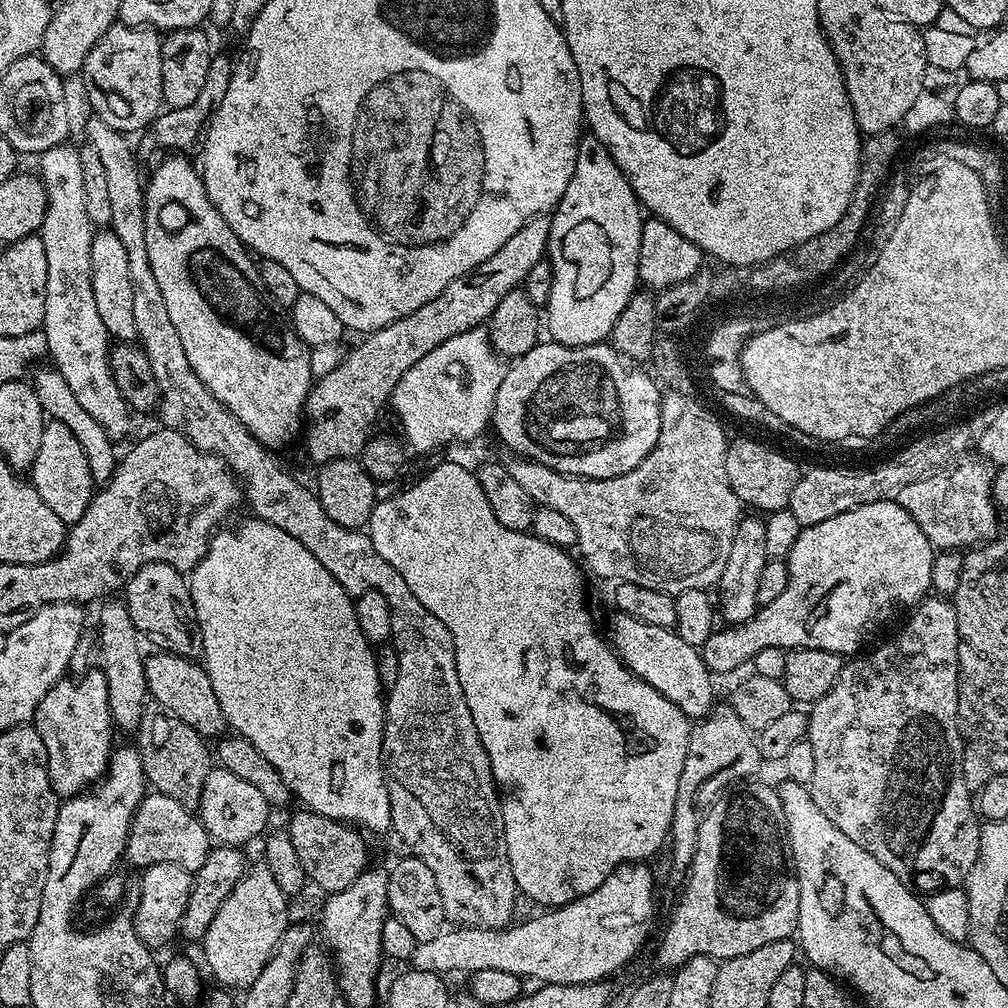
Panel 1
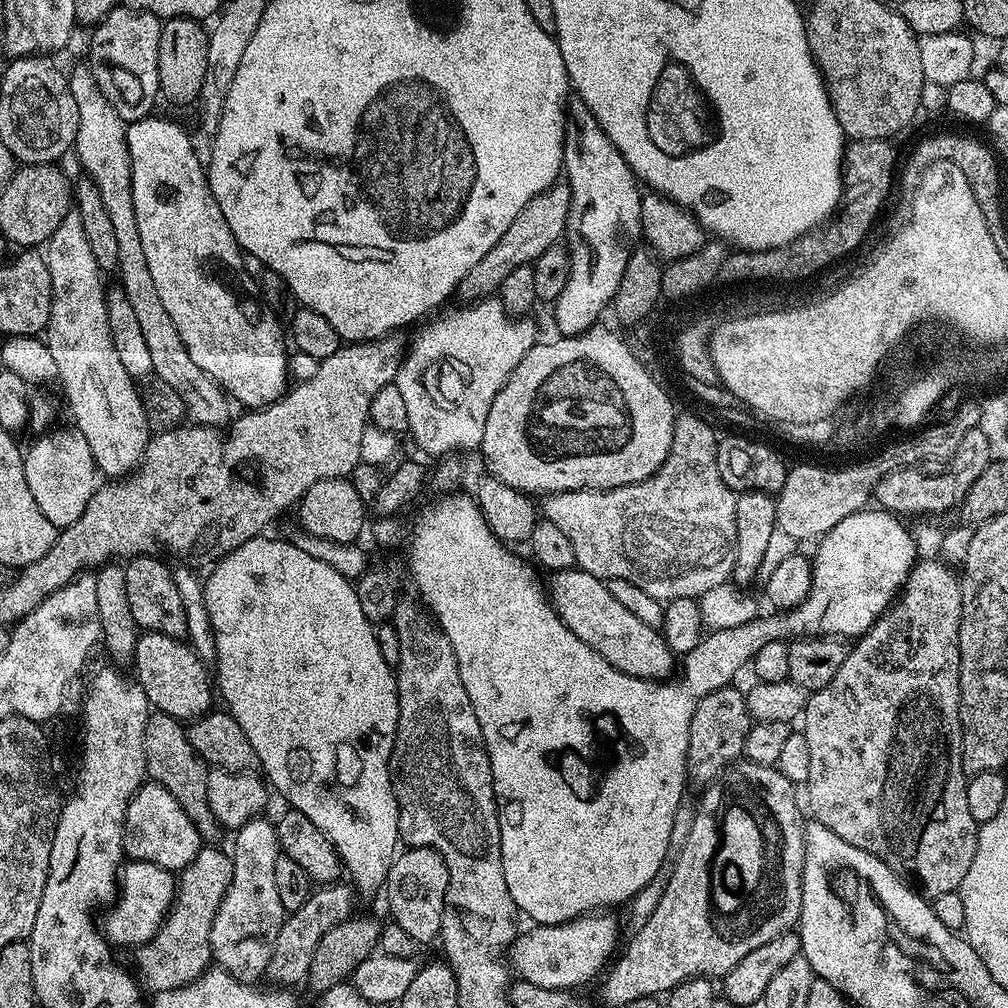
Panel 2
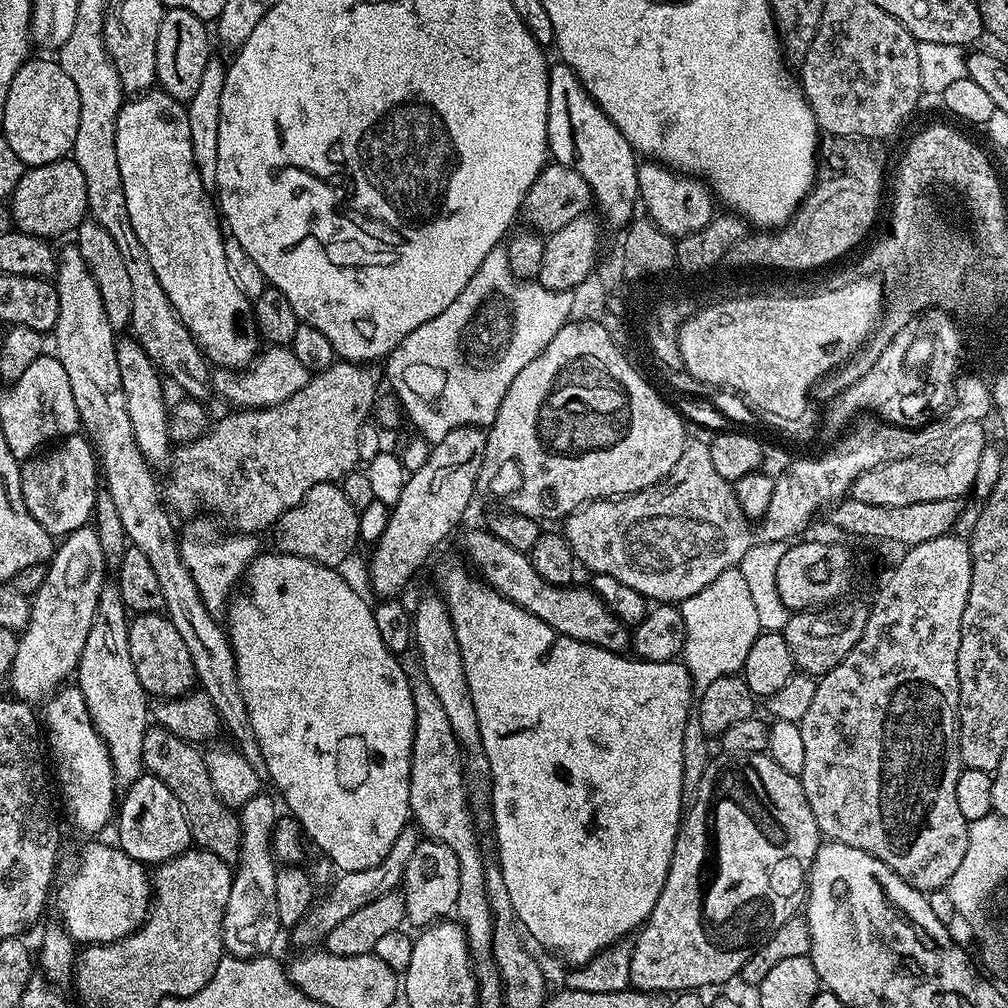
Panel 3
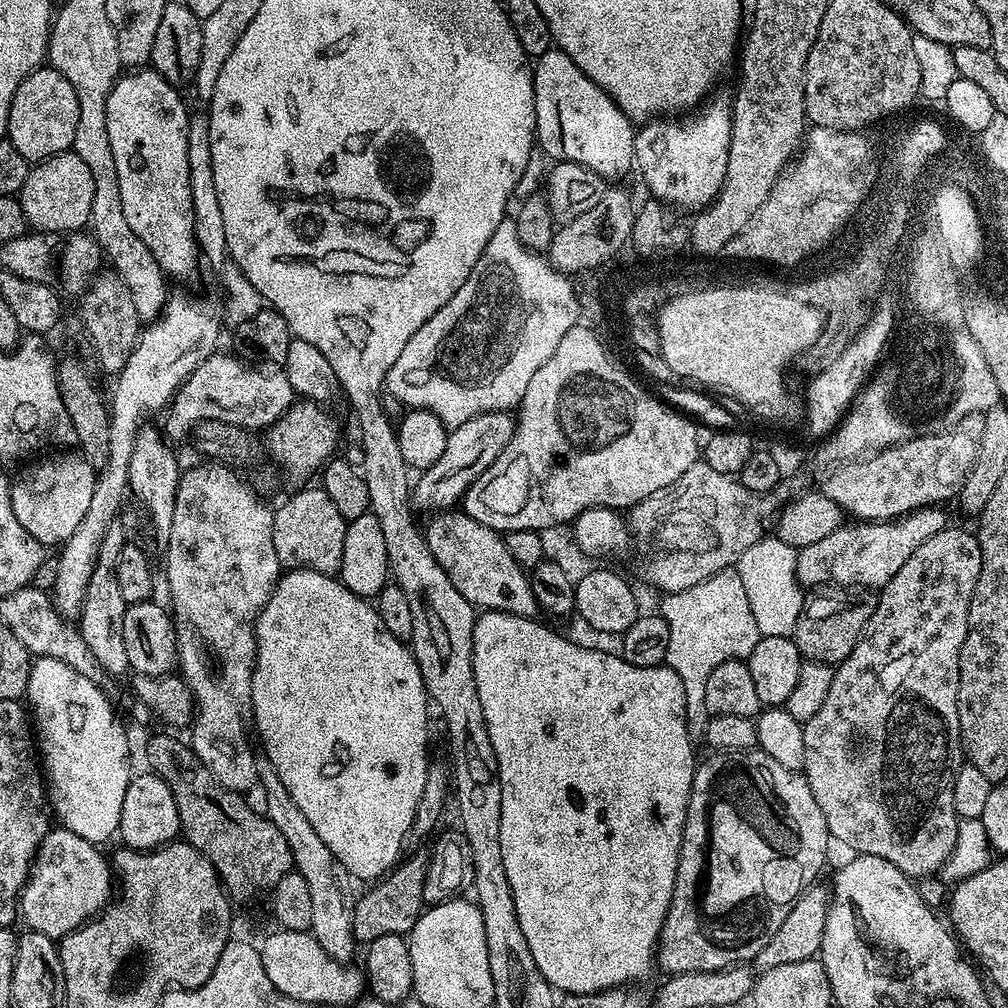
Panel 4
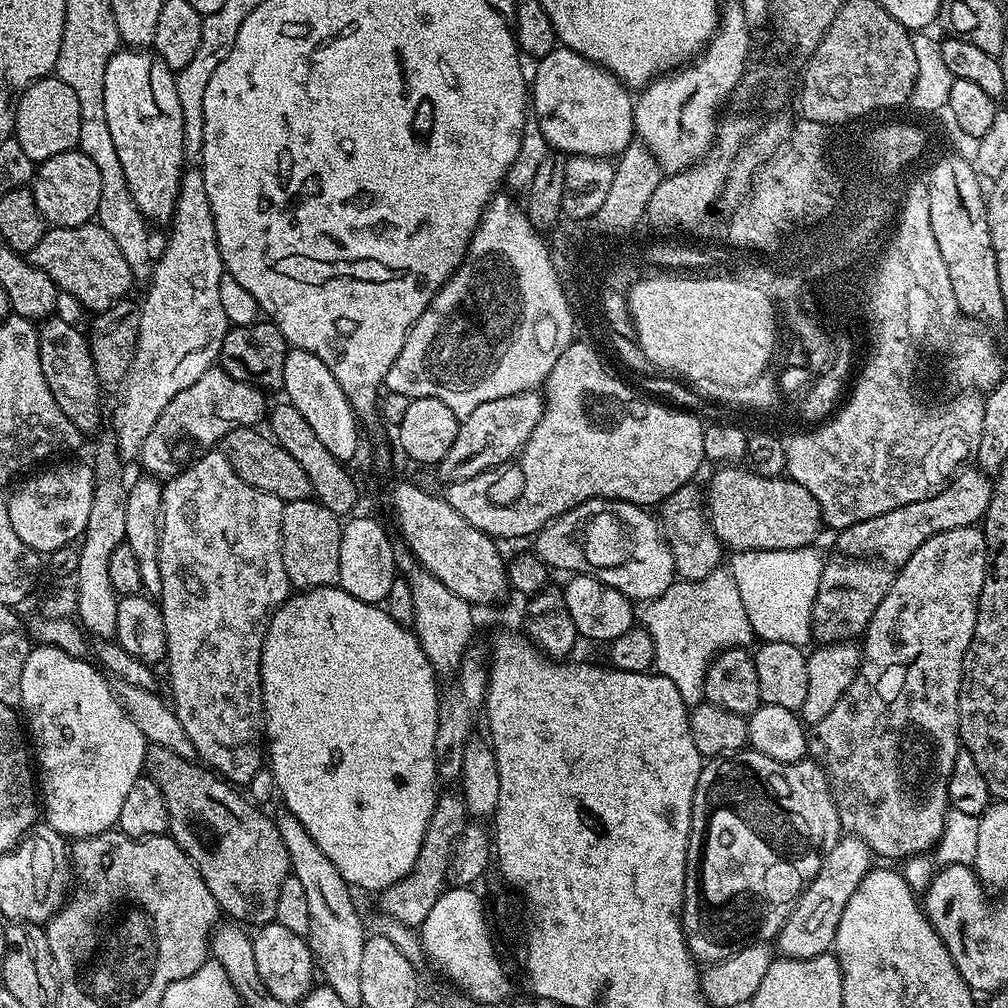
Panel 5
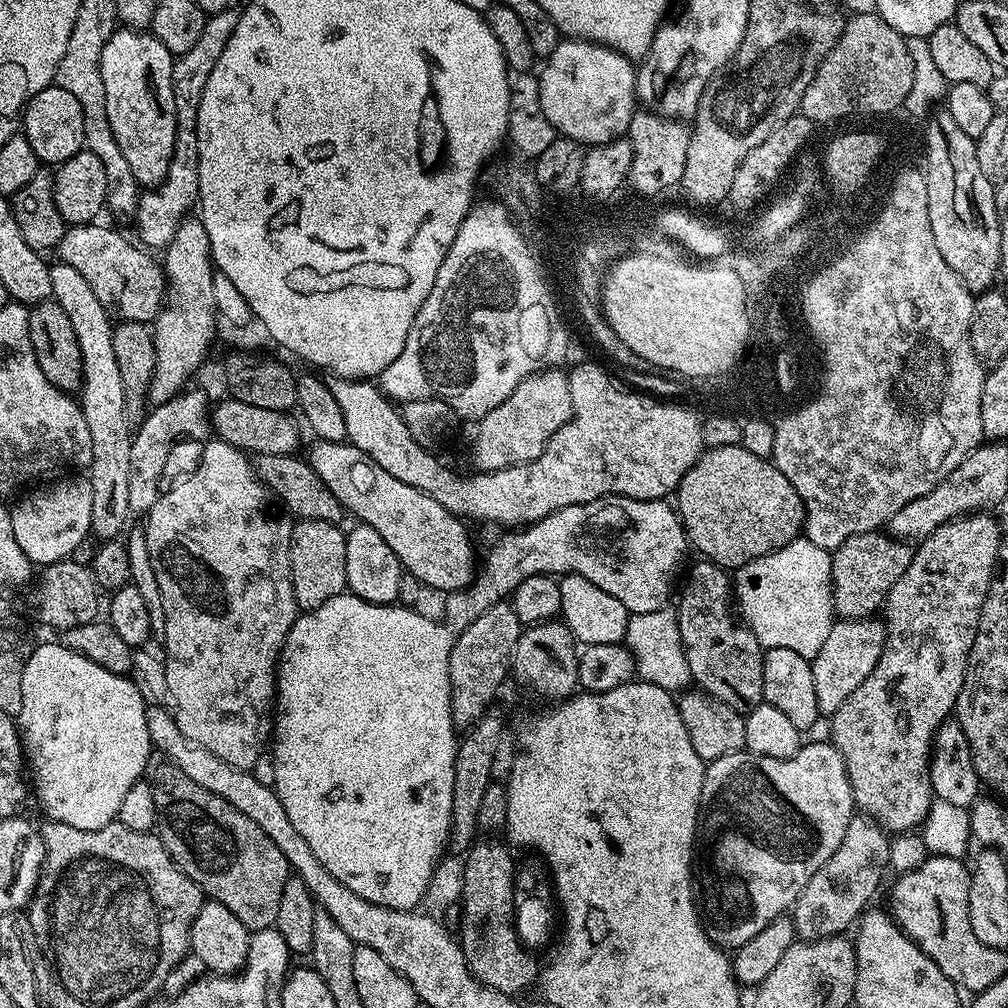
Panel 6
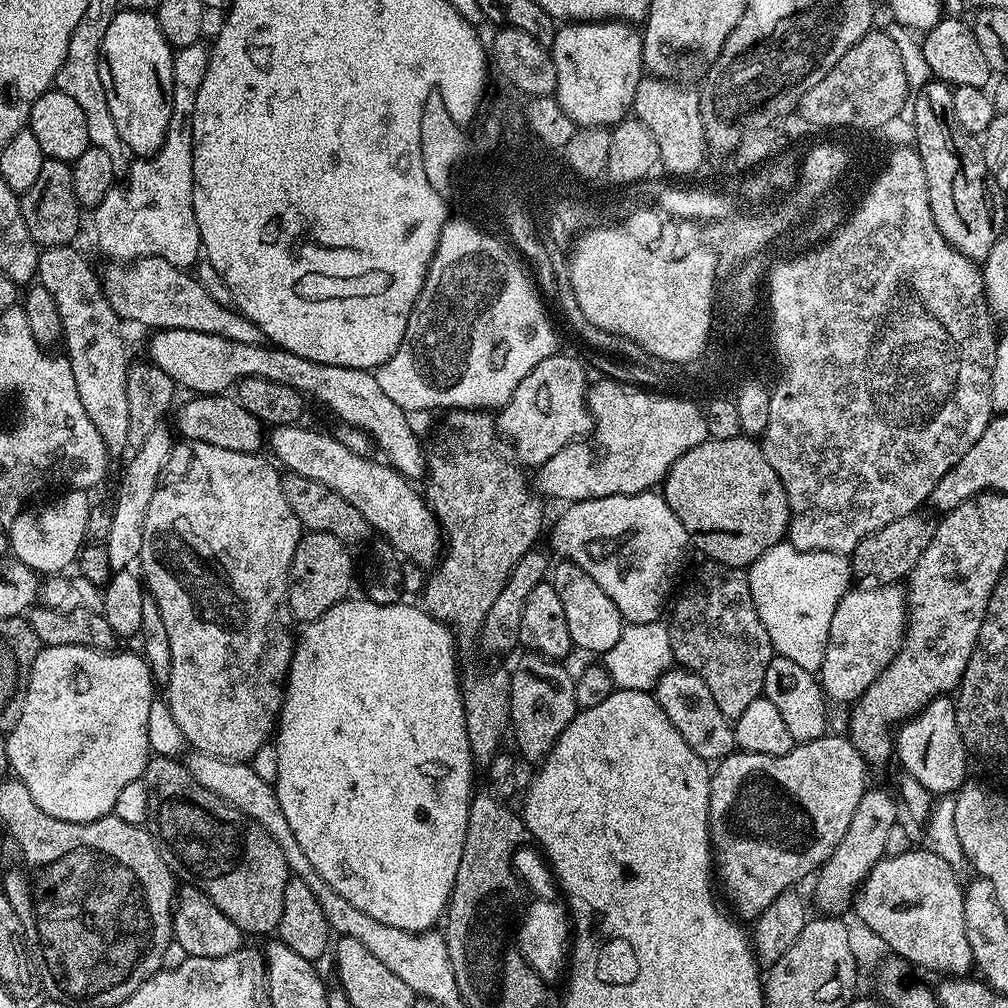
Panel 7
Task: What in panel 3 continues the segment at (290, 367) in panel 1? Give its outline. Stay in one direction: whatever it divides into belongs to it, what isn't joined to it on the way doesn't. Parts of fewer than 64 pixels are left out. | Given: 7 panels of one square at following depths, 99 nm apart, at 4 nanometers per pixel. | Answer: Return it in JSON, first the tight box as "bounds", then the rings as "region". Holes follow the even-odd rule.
{"bounds":[116,90,262,370],"region":[[[162,90],[133,95],[122,104],[117,114],[116,144],[130,225],[150,256],[150,266],[154,266],[154,275],[158,277],[162,290],[166,290],[170,306],[174,306],[178,318],[182,318],[184,325],[192,331],[192,339],[213,365],[233,370],[247,368],[262,348],[254,304],[250,296],[248,300],[247,294],[240,289],[228,265],[228,252],[224,249],[225,233],[217,205],[213,197],[212,200],[208,197],[211,196],[209,189],[204,187],[198,166],[194,166],[187,107]]]}

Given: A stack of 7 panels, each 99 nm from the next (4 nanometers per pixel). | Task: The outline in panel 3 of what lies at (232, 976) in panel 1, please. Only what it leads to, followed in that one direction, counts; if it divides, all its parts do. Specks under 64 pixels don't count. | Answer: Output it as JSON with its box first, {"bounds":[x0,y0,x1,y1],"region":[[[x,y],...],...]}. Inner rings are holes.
{"bounds":[222,794,282,958],"region":[[[267,794],[250,798],[238,809],[240,818],[240,858],[235,861],[231,879],[230,902],[222,922],[222,938],[227,955],[238,958],[271,953],[276,935],[282,932],[278,918],[278,901],[274,899],[278,861],[272,850],[272,832],[276,829],[278,811]]]}

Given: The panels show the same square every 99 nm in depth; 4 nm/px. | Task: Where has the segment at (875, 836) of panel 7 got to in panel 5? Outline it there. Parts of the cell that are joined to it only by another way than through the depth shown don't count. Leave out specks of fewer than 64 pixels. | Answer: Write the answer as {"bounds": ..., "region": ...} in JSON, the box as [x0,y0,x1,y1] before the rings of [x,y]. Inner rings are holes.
{"bounds":[774,835,874,958],"region":[[[841,835],[834,850],[826,854],[818,874],[796,899],[792,913],[786,918],[774,941],[775,951],[783,958],[814,958],[825,955],[836,943],[838,922],[842,922],[842,910],[846,910],[846,902],[850,902],[854,890],[858,890],[858,882],[862,882],[862,878],[866,878],[873,867],[874,853],[870,846],[866,846],[866,842],[854,835]]]}

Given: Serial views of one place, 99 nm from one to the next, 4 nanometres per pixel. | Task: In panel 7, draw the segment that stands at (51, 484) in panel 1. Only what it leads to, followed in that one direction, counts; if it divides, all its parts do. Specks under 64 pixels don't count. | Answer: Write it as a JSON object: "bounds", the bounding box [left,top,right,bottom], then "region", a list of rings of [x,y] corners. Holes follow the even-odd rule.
{"bounds":[6,490,93,574],"region":[[[84,490],[61,492],[64,492],[61,496],[56,496],[37,508],[25,507],[6,528],[11,555],[33,568],[37,574],[60,574],[71,569],[86,543],[93,501],[88,500],[89,493]]]}

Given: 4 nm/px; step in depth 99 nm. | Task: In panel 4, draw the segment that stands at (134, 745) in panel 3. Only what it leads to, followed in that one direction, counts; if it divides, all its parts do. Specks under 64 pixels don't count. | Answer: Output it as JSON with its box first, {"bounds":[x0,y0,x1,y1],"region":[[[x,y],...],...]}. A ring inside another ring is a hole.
{"bounds":[78,524,129,678],"region":[[[111,524],[102,534],[102,546],[98,546],[94,574],[90,574],[90,586],[86,586],[84,606],[78,617],[78,627],[82,638],[86,638],[86,646],[94,650],[94,658],[98,658],[105,672],[113,678],[119,678],[123,672],[129,671],[126,641],[122,638],[122,618],[129,604],[122,598],[122,589],[118,587],[118,558],[126,543],[122,524]]]}

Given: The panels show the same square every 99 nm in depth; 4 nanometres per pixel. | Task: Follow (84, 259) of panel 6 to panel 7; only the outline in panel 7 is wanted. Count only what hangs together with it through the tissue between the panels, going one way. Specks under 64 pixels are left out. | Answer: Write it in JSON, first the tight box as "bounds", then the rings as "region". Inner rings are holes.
{"bounds":[102,256,260,344],"region":[[[144,256],[141,260],[112,266],[108,273],[103,273],[102,283],[107,300],[121,321],[133,320],[136,324],[145,324],[148,330],[194,330],[221,336],[230,342],[260,344],[260,327],[235,307],[223,308],[192,274],[191,271],[176,268],[161,256]]]}

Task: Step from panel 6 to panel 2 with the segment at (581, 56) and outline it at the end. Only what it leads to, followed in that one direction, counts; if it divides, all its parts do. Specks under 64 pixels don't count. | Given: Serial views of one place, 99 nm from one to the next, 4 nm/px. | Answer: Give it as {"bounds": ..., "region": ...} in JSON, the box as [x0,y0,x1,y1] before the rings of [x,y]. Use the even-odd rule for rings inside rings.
{"bounds":[554,99,642,336],"region":[[[573,99],[566,109],[562,172],[572,192],[566,233],[570,266],[568,281],[561,296],[555,300],[554,309],[557,333],[577,336],[593,327],[602,309],[616,299],[622,270],[626,270],[626,262],[632,257],[635,240],[639,241],[642,236],[642,188],[618,146],[614,146],[614,142],[606,138],[602,126],[598,126],[598,118],[594,118],[578,99]]]}

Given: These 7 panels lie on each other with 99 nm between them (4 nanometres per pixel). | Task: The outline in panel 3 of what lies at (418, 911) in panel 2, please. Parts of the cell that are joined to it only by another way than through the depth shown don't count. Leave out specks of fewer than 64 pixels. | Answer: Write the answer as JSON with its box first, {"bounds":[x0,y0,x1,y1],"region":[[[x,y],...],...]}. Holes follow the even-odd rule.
{"bounds":[402,843,460,930],"region":[[[420,843],[418,850],[414,850],[414,855],[406,865],[402,881],[405,921],[409,925],[413,924],[416,930],[423,930],[428,925],[451,917],[456,911],[459,885],[460,867],[454,850],[450,850],[450,846],[445,844]]]}

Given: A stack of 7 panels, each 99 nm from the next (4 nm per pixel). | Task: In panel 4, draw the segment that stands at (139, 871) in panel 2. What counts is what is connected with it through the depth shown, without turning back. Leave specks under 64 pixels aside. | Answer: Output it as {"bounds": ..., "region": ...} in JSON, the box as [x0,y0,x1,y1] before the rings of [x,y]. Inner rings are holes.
{"bounds":[18,826,114,942],"region":[[[63,826],[53,827],[45,834],[40,843],[40,849],[36,851],[36,859],[32,861],[32,870],[28,874],[28,881],[24,884],[24,889],[20,892],[20,903],[18,905],[19,915],[22,917],[22,920],[24,916],[25,922],[28,923],[25,925],[27,925],[31,931],[41,932],[42,934],[49,936],[51,940],[59,942],[63,940],[66,934],[70,934],[76,928],[81,928],[83,924],[87,924],[92,917],[100,915],[100,913],[108,907],[114,896],[114,873],[112,871],[109,857],[107,855],[103,856],[100,852],[103,851],[101,851],[97,845],[86,842],[86,838],[78,838],[78,834],[66,830]]]}

